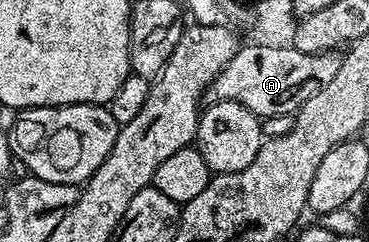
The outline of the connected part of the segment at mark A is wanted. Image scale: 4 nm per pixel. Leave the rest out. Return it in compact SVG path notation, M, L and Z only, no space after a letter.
M243 44L233 60L221 68L205 98L208 103L236 102L249 108L249 112L253 112L260 120L291 116L305 104L305 100L309 100L309 96L321 92L321 88L325 88L325 84L337 76L340 61L340 55L335 52L310 54L296 50L294 46L265 48L256 44Z

